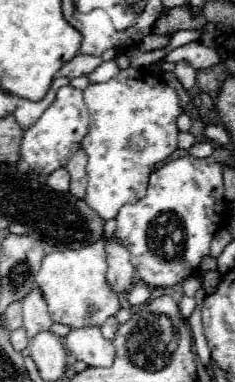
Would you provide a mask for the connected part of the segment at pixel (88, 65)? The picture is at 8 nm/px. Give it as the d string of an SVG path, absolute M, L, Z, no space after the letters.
M78 54L74 56L70 62L66 62L60 70L60 76L66 78L76 78L76 76L88 76L92 70L96 70L102 64L100 56L86 56L86 54Z

